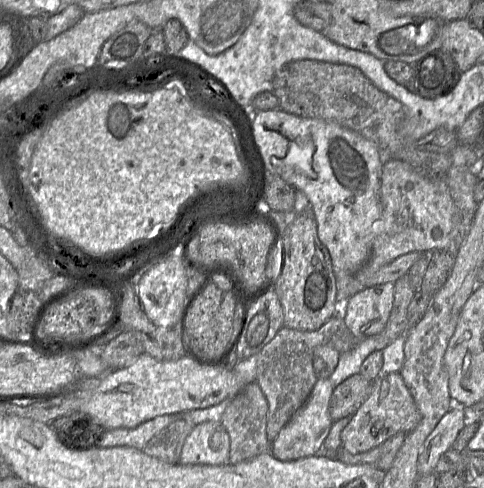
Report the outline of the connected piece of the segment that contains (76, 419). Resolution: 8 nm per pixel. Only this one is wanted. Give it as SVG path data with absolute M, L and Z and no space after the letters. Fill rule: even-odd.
M81 411L58 417L50 425L57 432L60 441L74 449L97 447L98 440L102 438L102 433L105 430L94 422L90 415ZM94 427L101 431L100 436L90 431Z

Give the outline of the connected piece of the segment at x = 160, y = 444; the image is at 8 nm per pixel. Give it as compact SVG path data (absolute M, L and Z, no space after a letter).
M184 419L177 420L152 437L143 451L161 461L177 463L183 444L195 425Z

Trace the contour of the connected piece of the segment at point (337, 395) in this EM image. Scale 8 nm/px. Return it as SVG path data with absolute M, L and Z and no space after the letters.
M354 374L333 389L330 400L330 416L332 421L353 415L371 393L374 382Z

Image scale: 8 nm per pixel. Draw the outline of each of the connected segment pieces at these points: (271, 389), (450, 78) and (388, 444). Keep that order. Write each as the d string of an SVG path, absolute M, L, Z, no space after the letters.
M342 313L335 314L322 327L314 331L301 331L283 326L275 337L258 353L258 368L256 382L268 402L266 435L272 442L280 430L289 422L292 416L305 404L318 379L313 368L313 352L316 347L329 345L340 354L354 349L363 339L356 337L346 326Z
M440 49L408 64L412 65L413 75L403 86L424 99L435 99L449 94L463 73L451 55Z
M403 432L396 433L379 446L366 452L351 453L344 447L340 447L336 459L345 464L369 464L387 471L402 447L405 436Z

